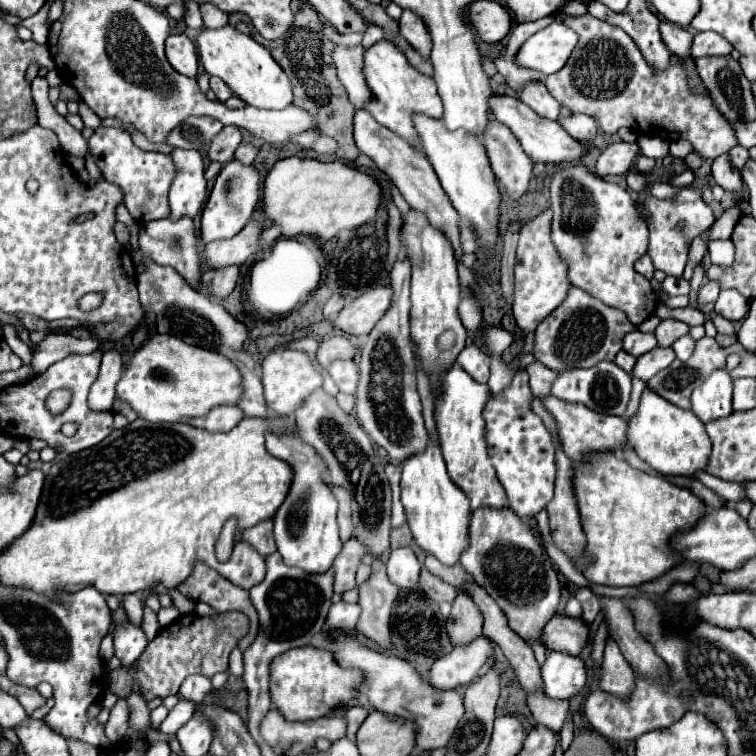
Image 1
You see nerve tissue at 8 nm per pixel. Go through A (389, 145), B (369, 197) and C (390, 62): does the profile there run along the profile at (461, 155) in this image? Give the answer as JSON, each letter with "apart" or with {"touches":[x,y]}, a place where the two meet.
{"A":{"touches":[441,185]},"B":"apart","C":{"touches":[416,129]}}

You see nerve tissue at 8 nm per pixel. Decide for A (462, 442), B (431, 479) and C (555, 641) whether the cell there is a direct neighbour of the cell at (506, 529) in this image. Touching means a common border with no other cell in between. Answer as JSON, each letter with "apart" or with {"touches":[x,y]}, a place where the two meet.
{"A":{"touches":[490,506]},"B":{"touches":[468,536]},"C":{"touches":[543,627]}}

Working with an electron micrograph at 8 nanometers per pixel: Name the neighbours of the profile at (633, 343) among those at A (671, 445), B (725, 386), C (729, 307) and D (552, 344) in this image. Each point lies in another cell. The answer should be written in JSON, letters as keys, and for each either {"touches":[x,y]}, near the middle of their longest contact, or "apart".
{"A":"apart","B":"apart","C":"apart","D":{"touches":[625,335]}}

